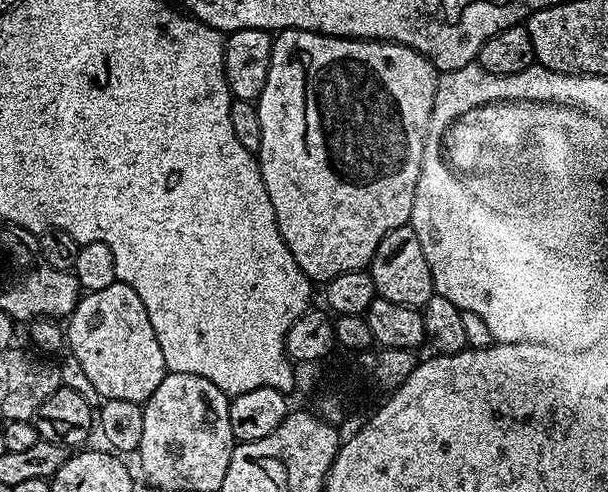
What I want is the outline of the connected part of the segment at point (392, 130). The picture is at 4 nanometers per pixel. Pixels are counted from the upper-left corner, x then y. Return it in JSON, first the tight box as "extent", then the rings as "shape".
{"extent":[257,31,437,285],"shape":[[[281,31],[274,36],[269,77],[265,77],[265,89],[261,89],[257,100],[261,121],[261,149],[257,158],[265,189],[269,189],[269,201],[273,201],[273,213],[277,217],[281,237],[285,245],[289,245],[289,253],[293,253],[297,265],[316,284],[325,285],[341,273],[364,270],[383,238],[393,229],[410,224],[417,177],[421,173],[427,130],[433,113],[436,82],[437,68],[421,53],[400,43],[385,43],[378,39],[338,39],[336,35],[318,35],[315,31]]]}

